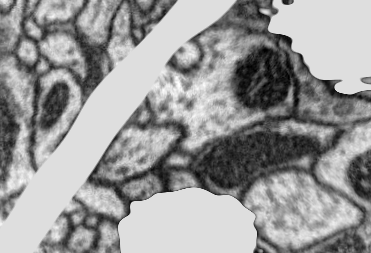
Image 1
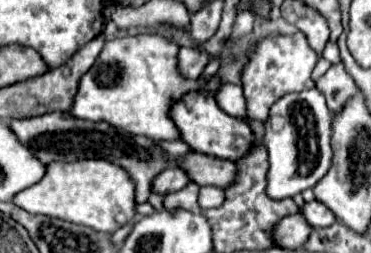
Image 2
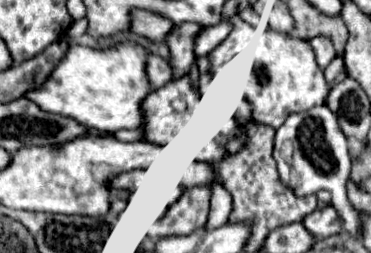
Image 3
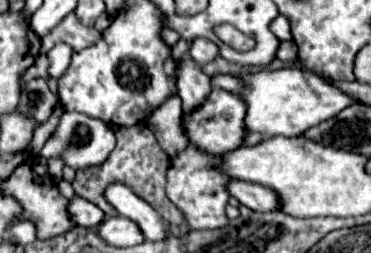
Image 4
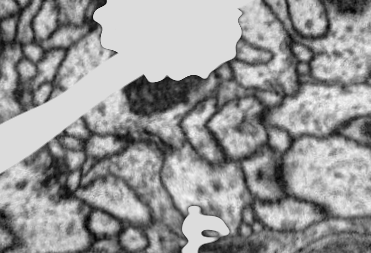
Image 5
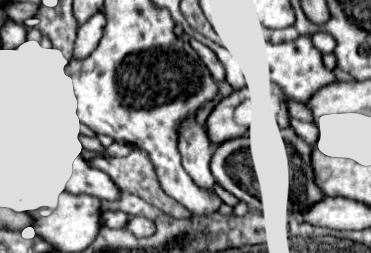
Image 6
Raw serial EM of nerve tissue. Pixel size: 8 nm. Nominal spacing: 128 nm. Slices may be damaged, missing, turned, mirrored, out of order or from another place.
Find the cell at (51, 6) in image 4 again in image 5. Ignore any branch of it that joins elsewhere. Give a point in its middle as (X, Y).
(43, 24)

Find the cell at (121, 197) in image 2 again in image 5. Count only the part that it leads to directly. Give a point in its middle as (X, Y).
(349, 180)

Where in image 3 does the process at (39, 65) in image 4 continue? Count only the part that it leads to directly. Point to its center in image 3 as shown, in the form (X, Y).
(337, 68)

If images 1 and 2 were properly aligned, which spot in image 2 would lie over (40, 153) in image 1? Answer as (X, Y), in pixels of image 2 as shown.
(309, 165)

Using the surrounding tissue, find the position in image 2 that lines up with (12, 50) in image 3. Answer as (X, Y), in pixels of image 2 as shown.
(32, 60)

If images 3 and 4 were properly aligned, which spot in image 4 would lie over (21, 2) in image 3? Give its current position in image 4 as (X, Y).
(329, 12)

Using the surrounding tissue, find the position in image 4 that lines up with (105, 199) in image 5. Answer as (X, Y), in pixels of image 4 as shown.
(103, 190)

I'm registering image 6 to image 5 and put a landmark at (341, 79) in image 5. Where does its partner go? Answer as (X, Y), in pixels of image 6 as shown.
(355, 70)

